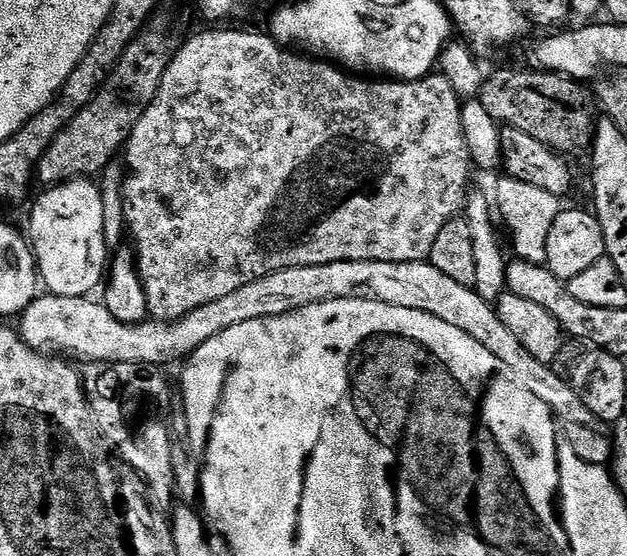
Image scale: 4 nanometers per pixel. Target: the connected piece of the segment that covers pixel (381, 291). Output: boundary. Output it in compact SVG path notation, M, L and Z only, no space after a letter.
M333 261L329 265L297 265L293 269L277 269L269 277L257 277L249 285L241 285L233 293L218 301L209 301L201 309L170 321L144 321L126 323L117 321L102 302L88 296L65 297L43 293L18 316L17 330L21 338L35 351L76 355L79 361L89 363L140 363L150 367L166 368L167 363L190 359L192 353L201 349L205 341L213 341L217 333L233 329L245 321L257 321L265 317L281 317L305 305L317 305L338 299L372 299L385 305L397 305L401 309L417 309L433 317L441 317L449 325L469 333L473 341L481 341L497 361L509 369L509 373L529 393L533 393L544 405L549 405L552 415L564 424L589 425L589 429L604 430L605 424L577 397L570 378L553 373L551 364L537 361L529 349L517 341L515 334L501 321L495 312L495 303L485 301L474 287L466 287L452 281L441 269L429 261Z

